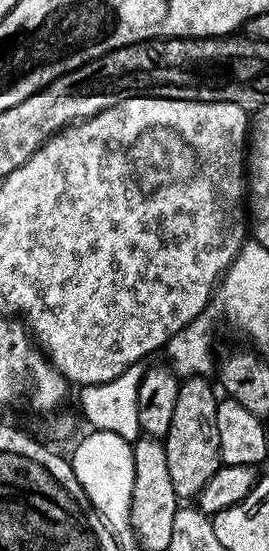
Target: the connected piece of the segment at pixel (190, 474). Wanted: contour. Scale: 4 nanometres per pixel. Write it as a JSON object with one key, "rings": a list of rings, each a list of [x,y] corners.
{"rings":[[[192,375],[184,378],[182,382],[180,382],[179,392],[177,393],[177,406],[173,411],[173,425],[170,426],[169,433],[165,436],[165,442],[163,444],[165,457],[169,457],[169,477],[173,481],[173,493],[177,493],[180,500],[183,501],[191,501],[198,497],[198,495],[210,485],[211,479],[218,473],[220,466],[223,463],[223,458],[221,457],[221,437],[217,435],[217,405],[219,404],[220,396],[218,394],[215,395],[216,388],[213,386],[213,383],[213,388],[211,388],[209,380],[210,378],[201,375]]]}

